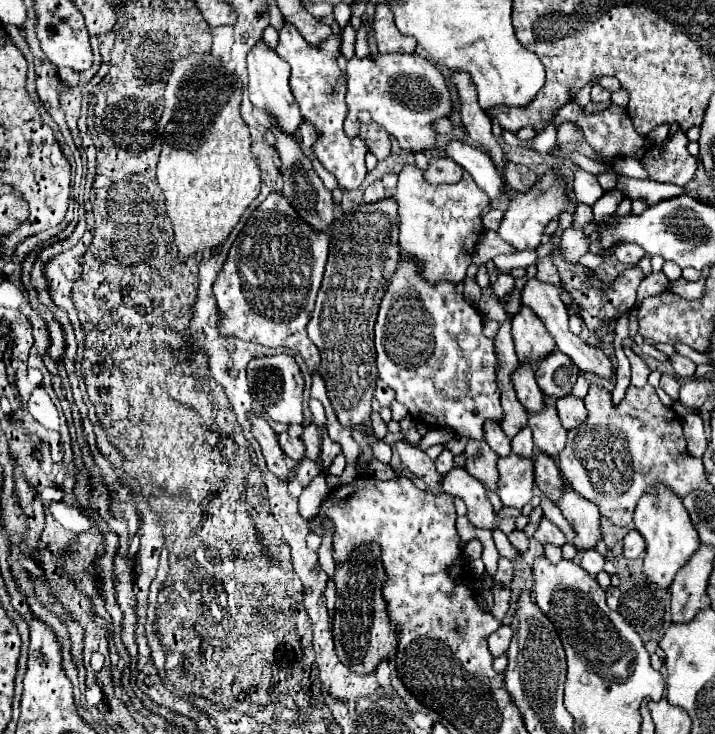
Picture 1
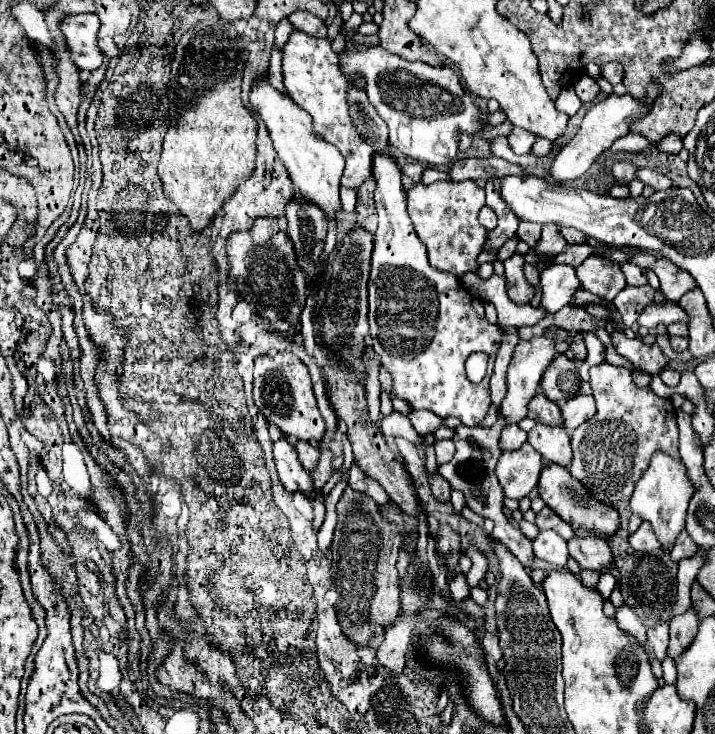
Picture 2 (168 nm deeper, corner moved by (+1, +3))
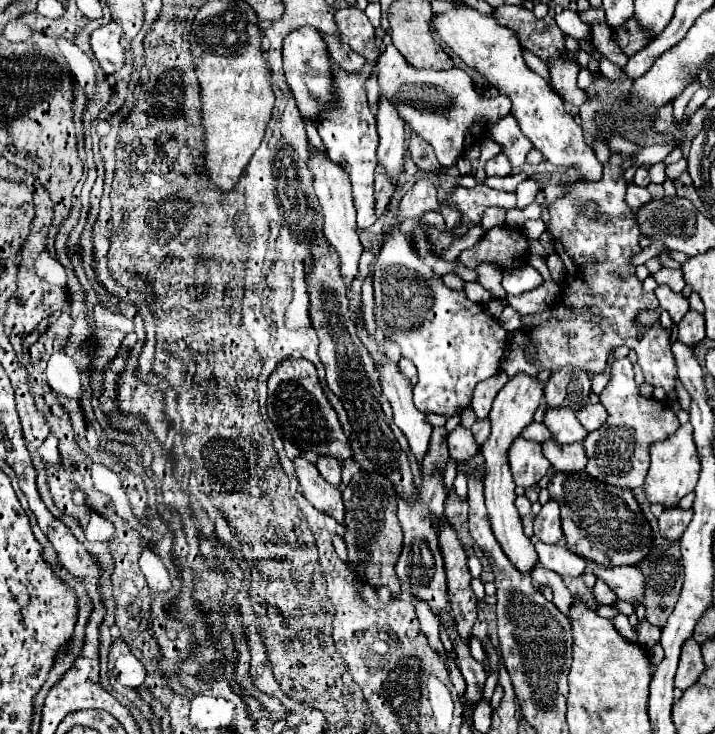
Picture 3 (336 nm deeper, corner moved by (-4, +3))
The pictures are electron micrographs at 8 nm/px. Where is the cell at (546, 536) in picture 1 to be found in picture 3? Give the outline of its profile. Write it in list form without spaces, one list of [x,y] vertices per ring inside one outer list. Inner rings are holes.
[[[538,541],[536,551],[540,555],[540,563],[558,573],[558,575],[568,575],[568,577],[580,577],[586,571],[586,561],[578,555],[574,555],[572,551],[568,551],[564,547],[564,543],[556,543],[556,545],[548,545]]]

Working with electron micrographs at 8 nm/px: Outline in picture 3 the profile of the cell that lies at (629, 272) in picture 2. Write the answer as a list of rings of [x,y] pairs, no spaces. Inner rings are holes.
[[[660,269],[658,273],[652,275],[660,285],[668,285],[672,291],[682,291],[684,289],[684,277],[680,269]]]

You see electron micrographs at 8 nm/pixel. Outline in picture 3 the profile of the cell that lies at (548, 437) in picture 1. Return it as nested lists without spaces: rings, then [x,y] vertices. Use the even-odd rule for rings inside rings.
[[[550,439],[542,443],[544,457],[550,461],[550,465],[560,471],[560,473],[572,473],[572,471],[582,471],[586,467],[586,451],[582,443],[572,443],[572,445],[560,445],[558,441]]]

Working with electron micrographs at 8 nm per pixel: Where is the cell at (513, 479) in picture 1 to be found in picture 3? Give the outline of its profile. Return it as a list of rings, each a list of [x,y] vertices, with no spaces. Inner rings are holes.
[[[518,437],[510,445],[508,461],[514,475],[514,483],[520,487],[536,485],[550,469],[550,463],[542,453],[542,445],[524,437]]]

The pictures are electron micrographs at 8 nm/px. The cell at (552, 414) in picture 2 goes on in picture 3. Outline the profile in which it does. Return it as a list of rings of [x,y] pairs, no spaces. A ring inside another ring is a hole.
[[[548,409],[544,417],[544,425],[550,429],[552,437],[562,445],[582,443],[584,437],[588,437],[588,431],[580,425],[572,409]]]

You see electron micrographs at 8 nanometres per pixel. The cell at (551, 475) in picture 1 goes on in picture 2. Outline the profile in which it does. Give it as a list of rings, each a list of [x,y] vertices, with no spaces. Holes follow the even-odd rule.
[[[545,463],[543,471],[541,471],[541,477],[539,477],[537,489],[539,489],[539,497],[545,501],[545,505],[551,507],[561,519],[565,519],[567,523],[573,525],[575,535],[591,531],[591,533],[599,533],[601,537],[609,537],[609,535],[613,535],[615,529],[619,527],[617,509],[611,507],[611,505],[605,505],[605,503],[595,501],[595,499],[585,491],[585,487],[569,475],[567,467]]]

